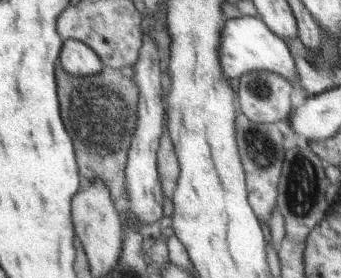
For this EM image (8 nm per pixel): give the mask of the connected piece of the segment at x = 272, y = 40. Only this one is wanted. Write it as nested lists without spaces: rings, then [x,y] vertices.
[[[238,16],[227,19],[221,31],[221,44],[219,45],[219,62],[222,70],[231,79],[254,71],[268,71],[276,73],[286,80],[294,81],[296,70],[294,62],[288,56],[286,44],[274,36],[274,32],[258,18]]]

